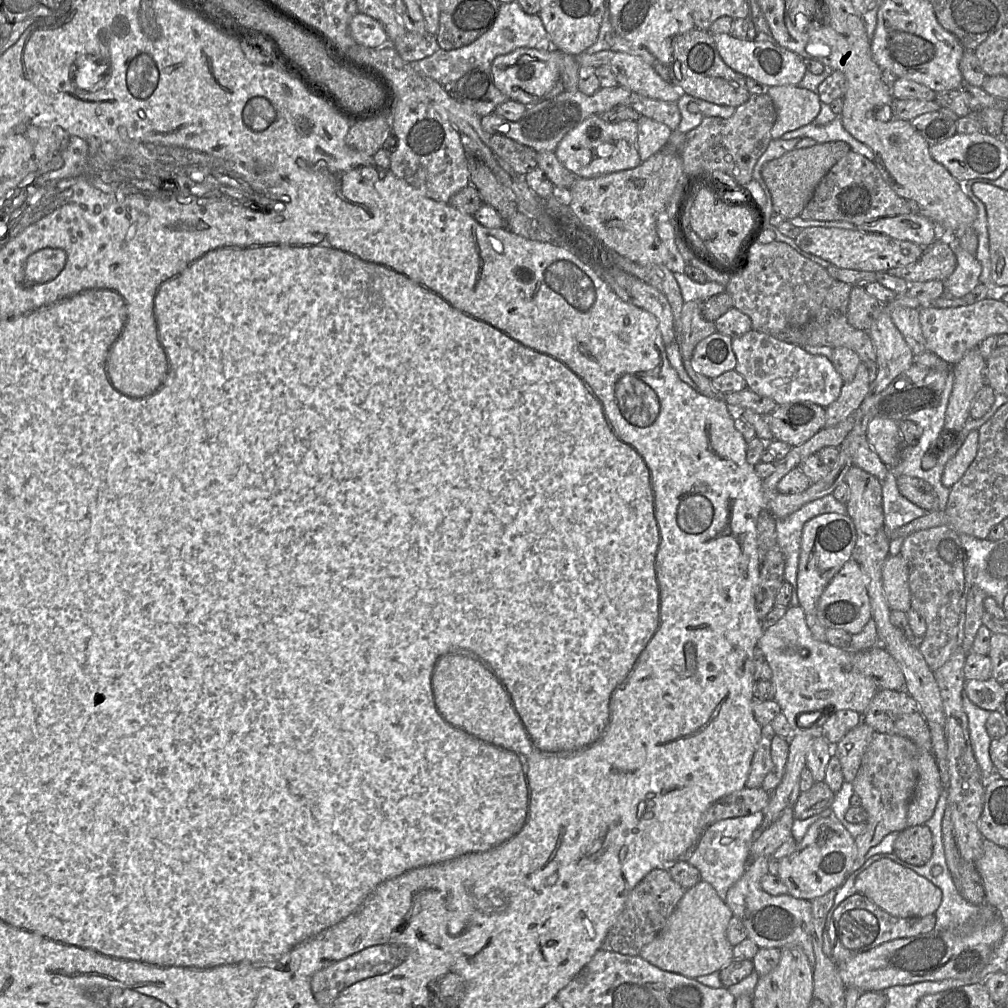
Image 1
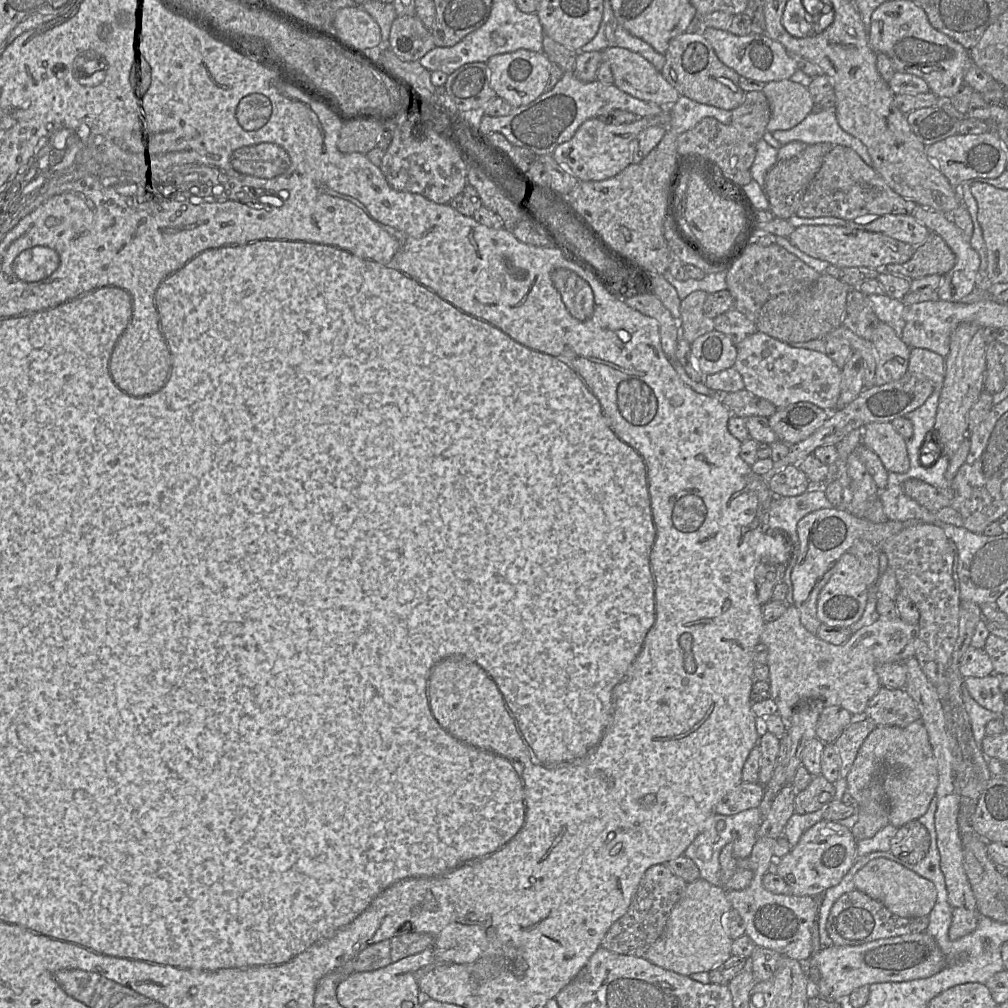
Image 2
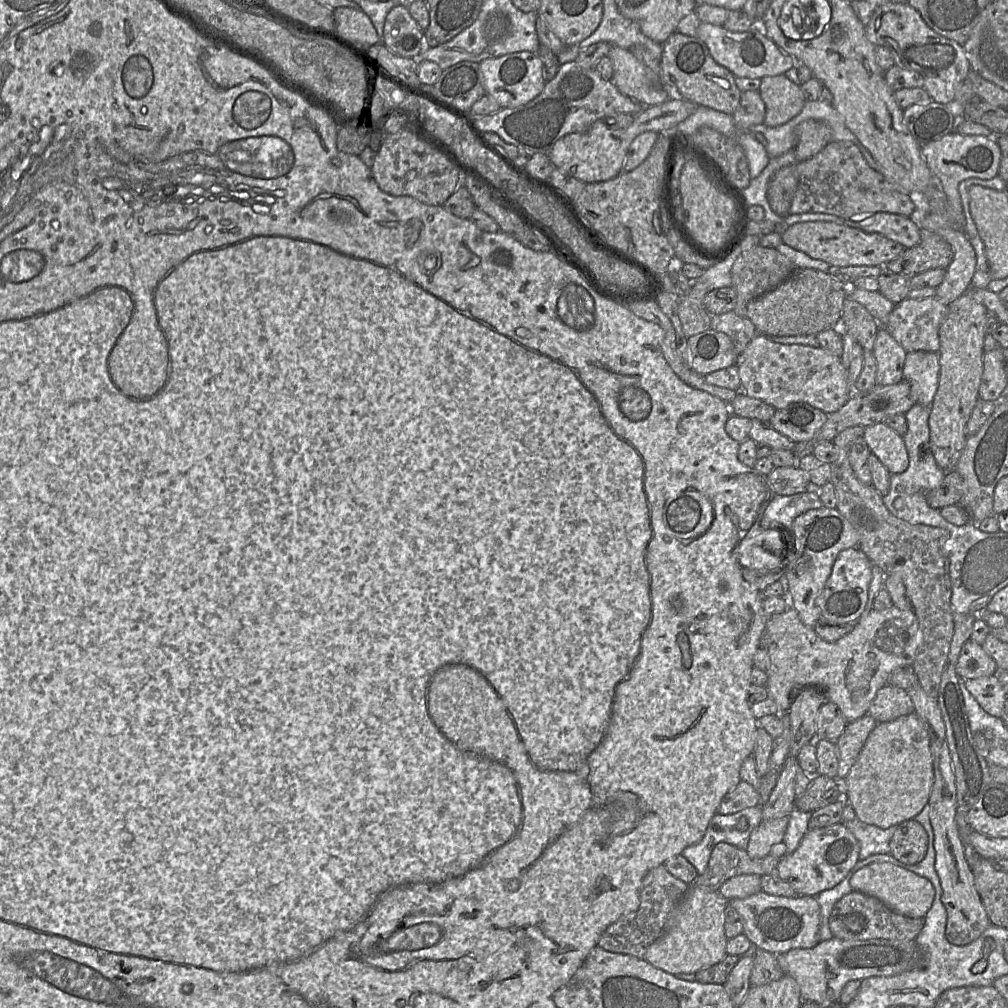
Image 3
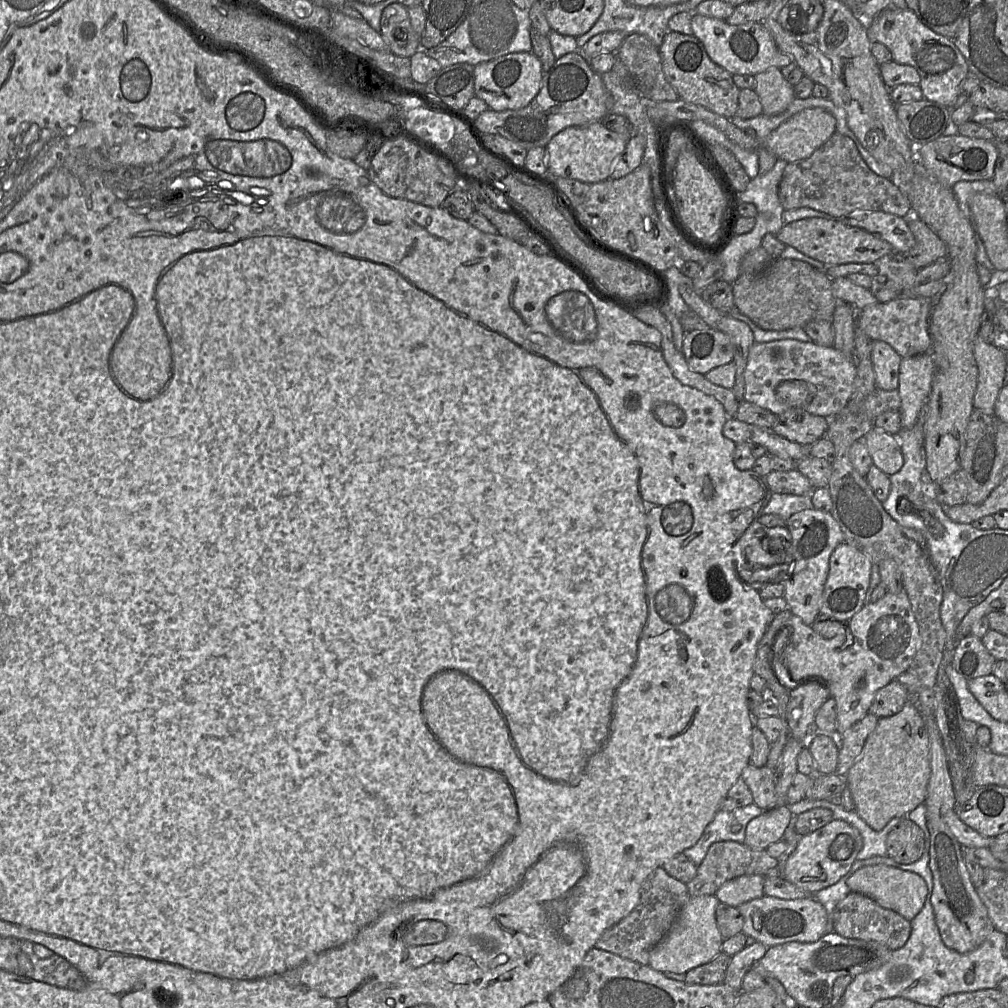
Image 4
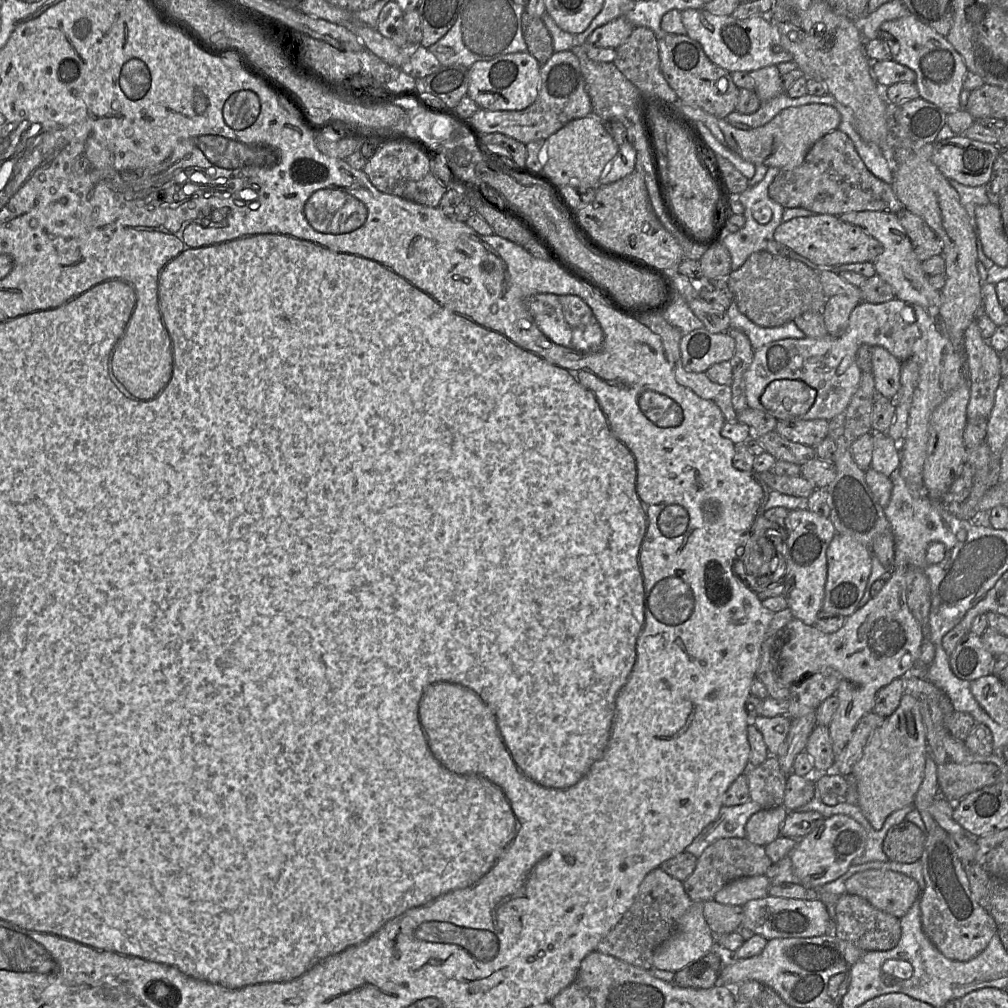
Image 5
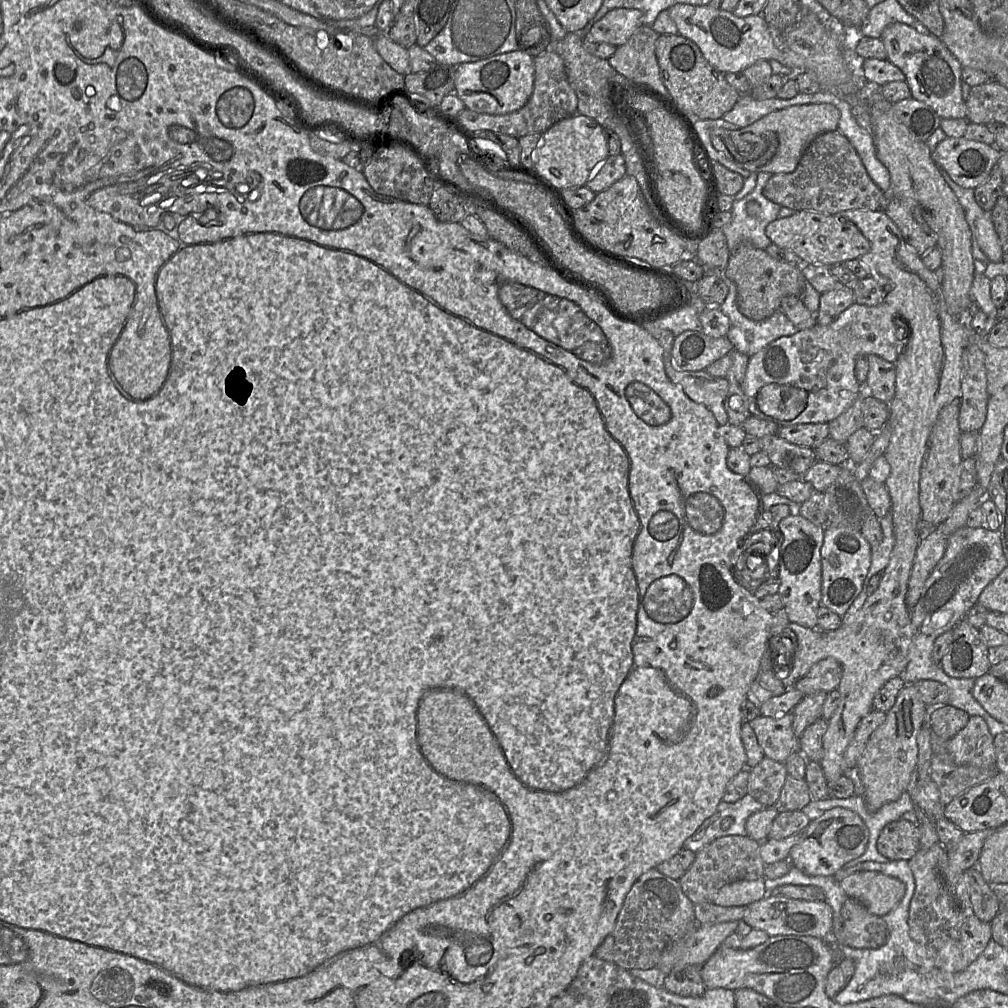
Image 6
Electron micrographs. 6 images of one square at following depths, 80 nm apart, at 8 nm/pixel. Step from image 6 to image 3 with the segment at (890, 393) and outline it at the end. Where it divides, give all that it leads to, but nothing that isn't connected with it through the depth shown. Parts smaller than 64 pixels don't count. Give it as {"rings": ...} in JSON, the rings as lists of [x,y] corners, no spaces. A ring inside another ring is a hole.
{"rings":[[[880,326],[877,331],[872,351],[877,362],[877,385],[892,385],[903,380],[907,351],[883,326]]]}

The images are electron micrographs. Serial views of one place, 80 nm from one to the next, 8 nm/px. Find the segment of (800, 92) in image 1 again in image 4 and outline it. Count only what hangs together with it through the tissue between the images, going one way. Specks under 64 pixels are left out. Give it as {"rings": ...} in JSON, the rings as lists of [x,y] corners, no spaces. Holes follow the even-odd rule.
{"rings":[[[770,67],[754,77],[754,91],[759,96],[763,113],[773,116],[786,111],[795,99],[794,86],[787,81],[780,68]]]}

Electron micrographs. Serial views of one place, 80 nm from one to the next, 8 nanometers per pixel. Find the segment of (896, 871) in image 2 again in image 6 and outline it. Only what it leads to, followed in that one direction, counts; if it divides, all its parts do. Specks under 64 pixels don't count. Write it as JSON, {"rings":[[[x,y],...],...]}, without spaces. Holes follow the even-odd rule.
{"rings":[[[877,871],[855,872],[845,877],[840,885],[849,898],[859,901],[877,916],[892,911],[905,894],[902,881]]]}

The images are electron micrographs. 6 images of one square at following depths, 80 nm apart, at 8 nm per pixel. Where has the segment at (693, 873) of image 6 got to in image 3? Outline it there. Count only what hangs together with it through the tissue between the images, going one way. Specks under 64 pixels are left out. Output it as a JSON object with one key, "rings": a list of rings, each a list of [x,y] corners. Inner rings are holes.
{"rings":[[[721,842],[713,848],[705,872],[697,875],[692,886],[719,891],[725,881],[738,875],[769,875],[777,868],[778,862],[779,859],[772,855],[752,858],[746,850]]]}

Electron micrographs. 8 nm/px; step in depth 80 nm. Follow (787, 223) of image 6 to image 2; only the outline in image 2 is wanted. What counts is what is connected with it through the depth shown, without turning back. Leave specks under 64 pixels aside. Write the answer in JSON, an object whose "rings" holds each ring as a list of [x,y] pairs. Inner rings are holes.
{"rings":[[[824,224],[798,226],[788,239],[809,256],[837,267],[884,268],[888,264],[902,264],[912,257],[916,247],[882,233]]]}

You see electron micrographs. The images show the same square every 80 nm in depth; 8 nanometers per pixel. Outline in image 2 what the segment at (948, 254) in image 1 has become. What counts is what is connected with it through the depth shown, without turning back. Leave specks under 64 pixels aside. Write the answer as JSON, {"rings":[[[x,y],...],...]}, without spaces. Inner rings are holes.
{"rings":[[[930,232],[925,242],[915,247],[912,257],[902,264],[888,264],[882,272],[904,276],[910,280],[922,278],[928,275],[945,275],[955,265],[955,255],[947,243],[934,232]]]}

